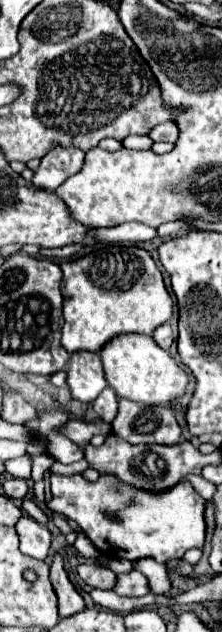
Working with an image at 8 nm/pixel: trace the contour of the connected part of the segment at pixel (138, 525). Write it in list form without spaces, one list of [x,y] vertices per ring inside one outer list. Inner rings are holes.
[[[51,475],[51,493],[51,501],[45,503],[47,509],[73,519],[105,557],[129,561],[153,557],[167,563],[181,559],[187,549],[203,549],[205,499],[187,481],[181,481],[169,493],[161,493],[161,497],[149,497],[147,493],[137,493],[137,489],[121,485],[115,477],[99,477],[97,483],[89,483],[81,475]],[[113,509],[121,509],[121,517],[105,517]]]

